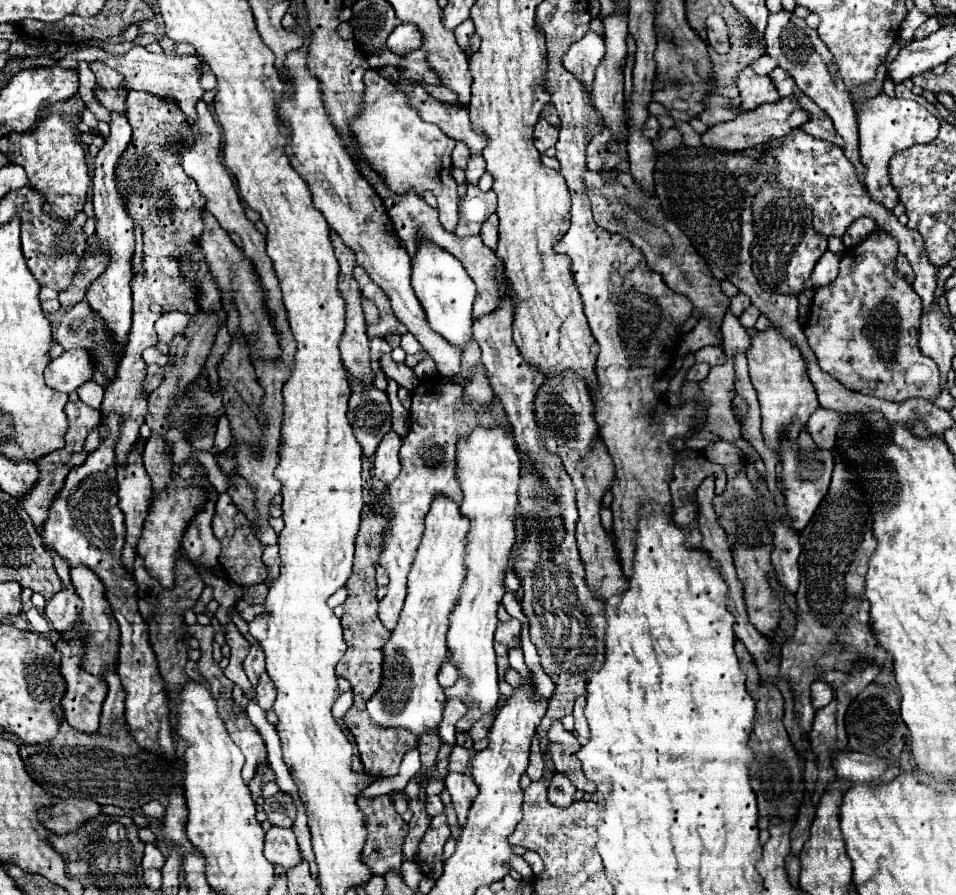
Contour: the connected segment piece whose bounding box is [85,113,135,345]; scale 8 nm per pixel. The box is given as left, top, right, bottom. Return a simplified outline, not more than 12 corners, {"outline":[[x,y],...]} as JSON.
{"outline":[[127,115],[95,157],[93,209],[107,269],[87,303],[125,345],[131,329],[133,219],[115,185]]}

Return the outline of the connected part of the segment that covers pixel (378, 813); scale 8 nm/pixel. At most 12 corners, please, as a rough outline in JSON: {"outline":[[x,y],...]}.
{"outline":[[387,795],[359,797],[373,875],[401,875],[409,825]]}

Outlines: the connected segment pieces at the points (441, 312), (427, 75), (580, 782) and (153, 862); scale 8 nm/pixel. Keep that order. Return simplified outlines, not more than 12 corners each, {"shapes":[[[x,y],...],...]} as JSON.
{"shapes":[[[417,237],[413,291],[431,329],[471,341],[475,283],[441,247]],[[425,49],[405,53],[401,79],[441,85],[441,77],[425,65]],[[553,743],[551,759],[555,771],[569,775],[579,791],[595,793],[593,781],[581,771],[575,753]],[[145,844],[142,868],[161,870],[166,858],[157,847]]]}

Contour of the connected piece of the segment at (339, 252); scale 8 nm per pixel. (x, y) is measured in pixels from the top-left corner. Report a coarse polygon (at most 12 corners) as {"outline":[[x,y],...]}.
{"outline":[[331,233],[345,299],[341,357],[353,379],[373,385],[355,253]]}

